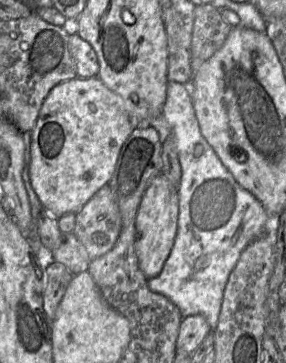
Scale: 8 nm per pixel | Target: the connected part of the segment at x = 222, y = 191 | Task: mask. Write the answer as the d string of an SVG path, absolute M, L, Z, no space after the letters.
M168 82L162 114L175 141L181 166L181 179L178 184L179 215L177 233L170 255L161 273L148 280L148 287L151 291L162 294L172 301L178 307L183 318L202 315L211 330L215 331L229 275L244 248L266 232L269 215L262 204L238 184L201 134L189 84Z

